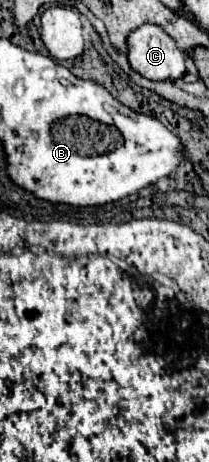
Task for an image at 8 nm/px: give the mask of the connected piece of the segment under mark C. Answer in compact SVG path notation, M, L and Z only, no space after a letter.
M143 25L129 35L129 63L151 81L177 81L187 73L185 53L159 25Z

